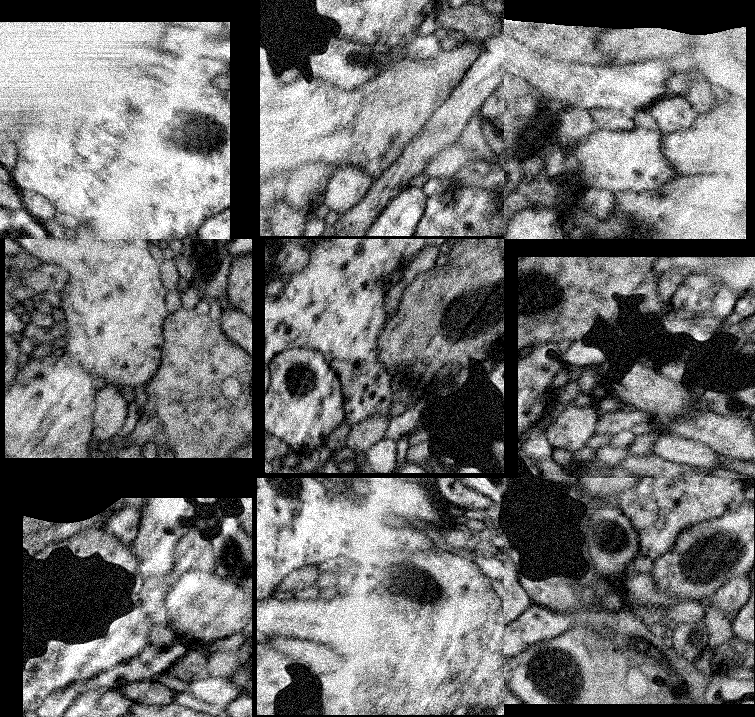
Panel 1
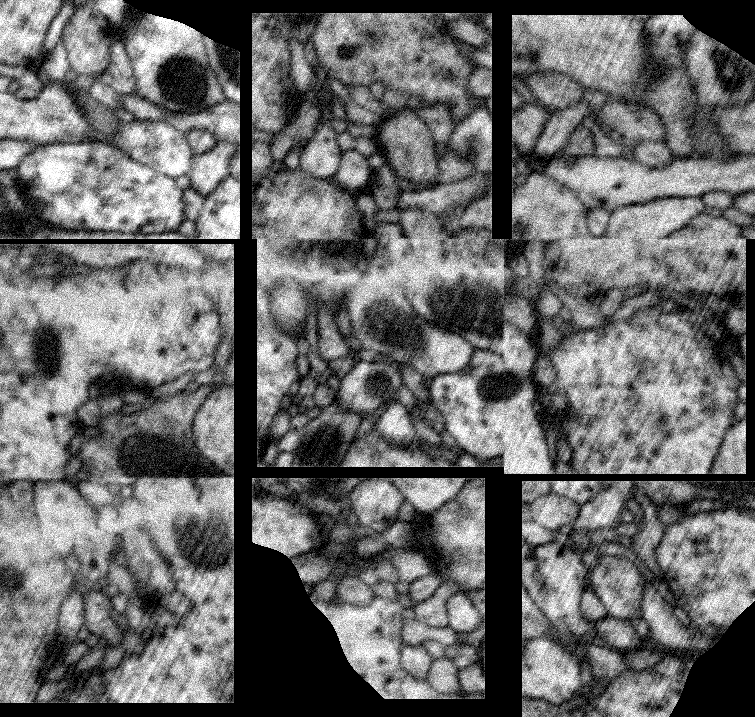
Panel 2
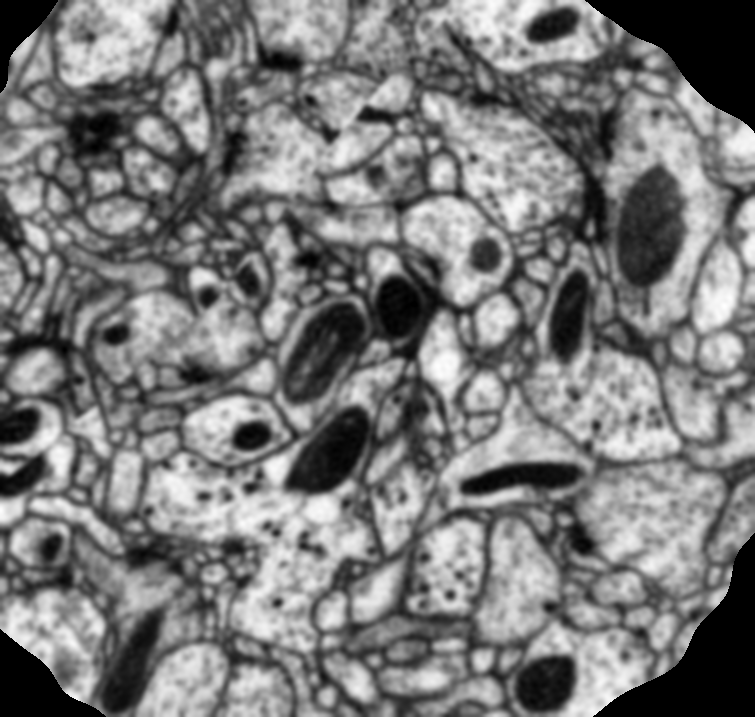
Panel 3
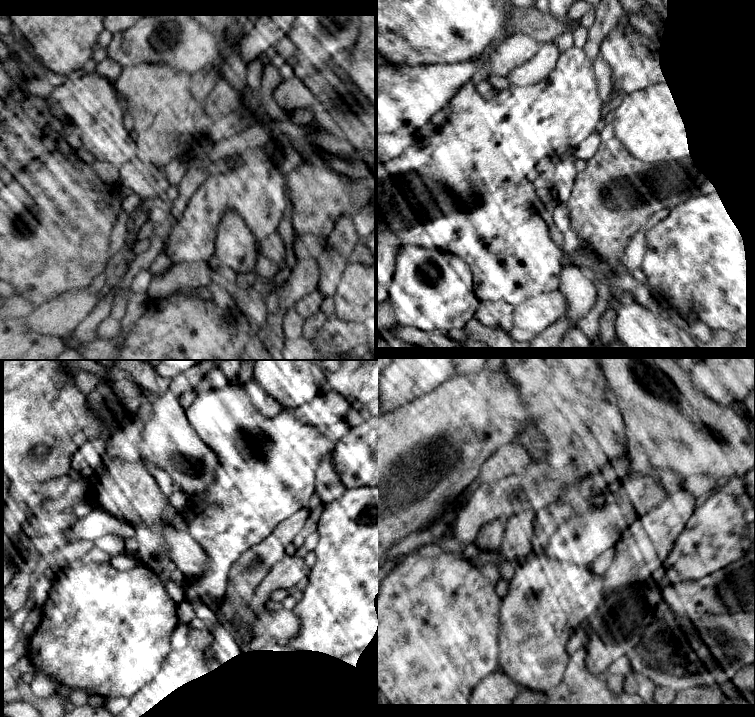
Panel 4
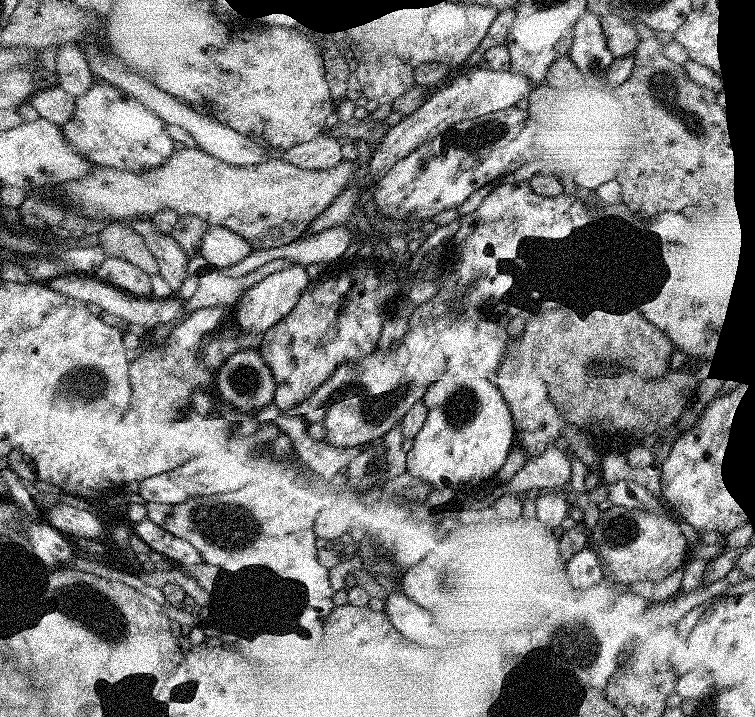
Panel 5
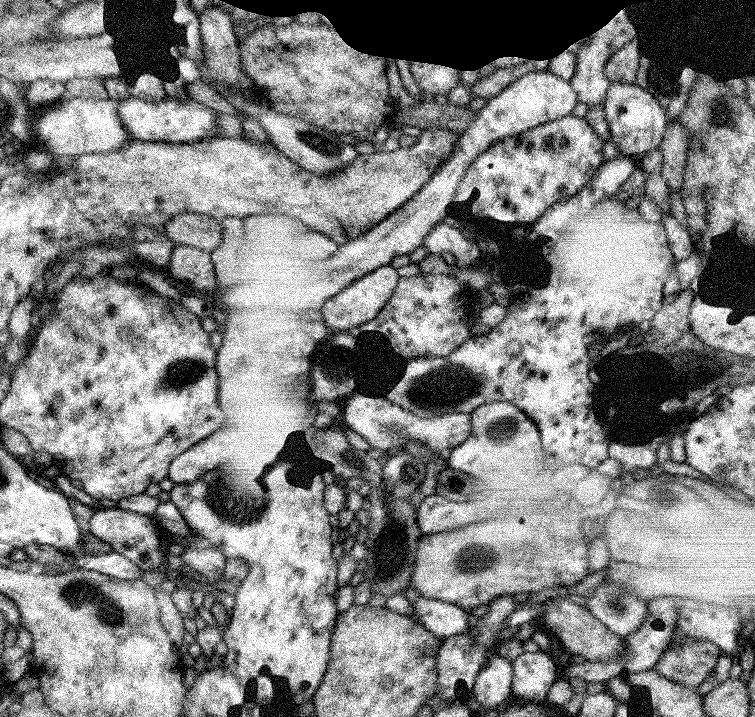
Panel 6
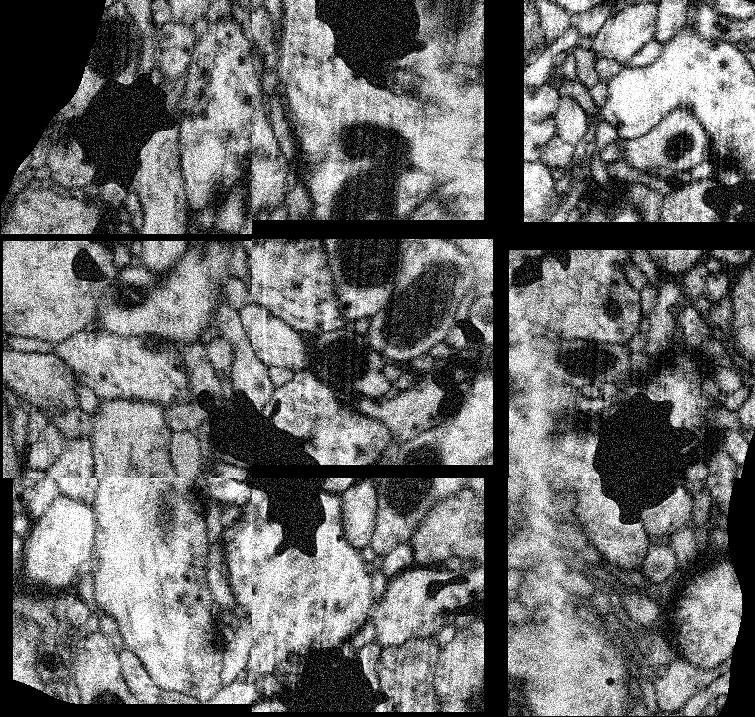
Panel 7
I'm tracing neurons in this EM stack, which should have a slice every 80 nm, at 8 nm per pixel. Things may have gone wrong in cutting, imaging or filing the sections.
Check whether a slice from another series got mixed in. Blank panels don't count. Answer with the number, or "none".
none

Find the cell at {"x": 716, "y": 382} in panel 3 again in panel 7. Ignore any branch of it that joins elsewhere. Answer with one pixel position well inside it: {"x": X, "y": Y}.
{"x": 46, "y": 380}

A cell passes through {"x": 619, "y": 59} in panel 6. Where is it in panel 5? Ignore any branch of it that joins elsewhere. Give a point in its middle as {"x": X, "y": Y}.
{"x": 565, "y": 76}

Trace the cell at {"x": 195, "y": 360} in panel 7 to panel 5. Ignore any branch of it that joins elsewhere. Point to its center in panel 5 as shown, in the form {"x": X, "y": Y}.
{"x": 188, "y": 234}

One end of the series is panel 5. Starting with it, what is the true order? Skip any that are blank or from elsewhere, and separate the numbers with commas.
5, 1, 6, 2, 7, 4, 3

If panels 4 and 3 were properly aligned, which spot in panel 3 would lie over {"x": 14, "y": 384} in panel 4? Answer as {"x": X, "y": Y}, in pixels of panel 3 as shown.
{"x": 221, "y": 323}

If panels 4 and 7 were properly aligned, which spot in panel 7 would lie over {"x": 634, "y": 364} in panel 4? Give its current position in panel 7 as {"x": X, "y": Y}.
{"x": 128, "y": 301}

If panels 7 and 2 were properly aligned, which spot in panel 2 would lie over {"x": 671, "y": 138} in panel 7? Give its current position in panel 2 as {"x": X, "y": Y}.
{"x": 479, "y": 134}

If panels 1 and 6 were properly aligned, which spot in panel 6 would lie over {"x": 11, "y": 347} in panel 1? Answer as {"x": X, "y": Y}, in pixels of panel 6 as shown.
{"x": 185, "y": 643}

